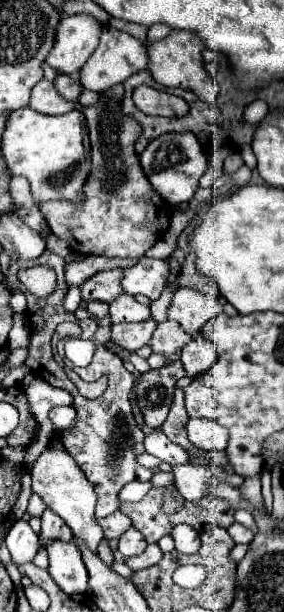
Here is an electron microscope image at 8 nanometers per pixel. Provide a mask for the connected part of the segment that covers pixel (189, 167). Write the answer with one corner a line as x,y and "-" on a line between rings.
164,133
162,137
150,141
150,145
138,155
138,159
154,191
172,205
188,203
200,187
200,177
208,169
204,149
200,147
194,133

